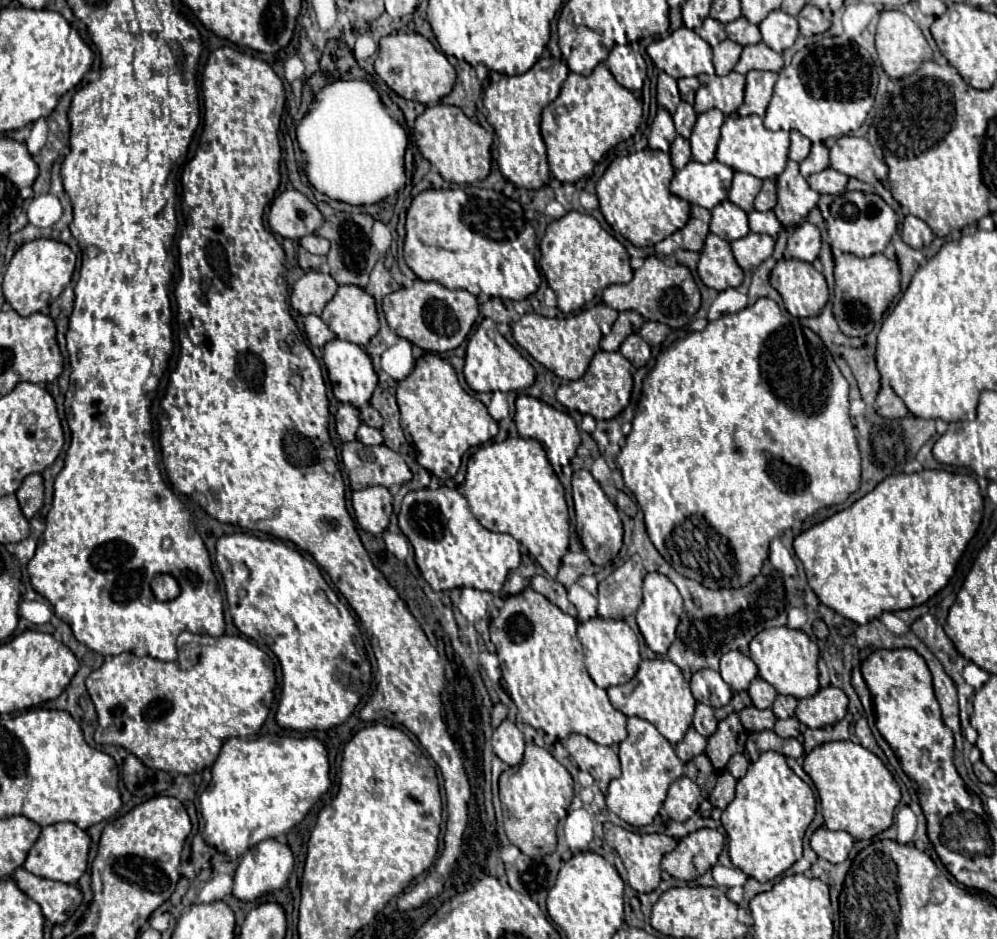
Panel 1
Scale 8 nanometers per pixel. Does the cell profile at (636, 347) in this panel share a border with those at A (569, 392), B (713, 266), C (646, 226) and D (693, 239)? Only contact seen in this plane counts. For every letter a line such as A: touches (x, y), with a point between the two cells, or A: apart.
A: touches (626, 358)
B: apart
C: apart
D: apart

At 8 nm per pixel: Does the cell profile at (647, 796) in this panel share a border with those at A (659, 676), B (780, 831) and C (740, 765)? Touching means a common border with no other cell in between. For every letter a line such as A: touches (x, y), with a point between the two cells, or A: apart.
A: touches (653, 726)
B: apart
C: apart

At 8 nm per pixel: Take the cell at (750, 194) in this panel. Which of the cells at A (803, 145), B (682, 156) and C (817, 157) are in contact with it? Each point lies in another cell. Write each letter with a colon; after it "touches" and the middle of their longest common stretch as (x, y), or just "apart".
A: apart
B: apart
C: apart

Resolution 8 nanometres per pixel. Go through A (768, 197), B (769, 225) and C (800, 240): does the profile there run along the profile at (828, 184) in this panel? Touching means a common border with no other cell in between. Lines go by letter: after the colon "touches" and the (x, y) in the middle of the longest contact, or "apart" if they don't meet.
A: apart
B: apart
C: apart

